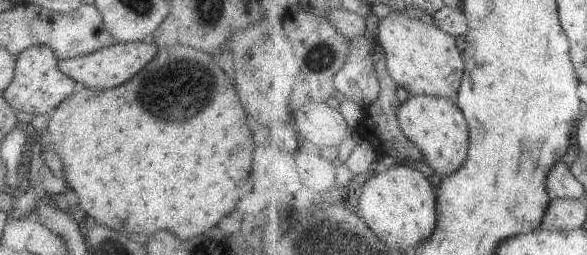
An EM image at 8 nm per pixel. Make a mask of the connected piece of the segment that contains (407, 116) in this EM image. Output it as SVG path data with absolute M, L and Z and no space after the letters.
M415 95L402 103L399 119L407 137L423 149L426 161L439 175L453 175L469 159L469 123L463 109L451 99L435 95Z

